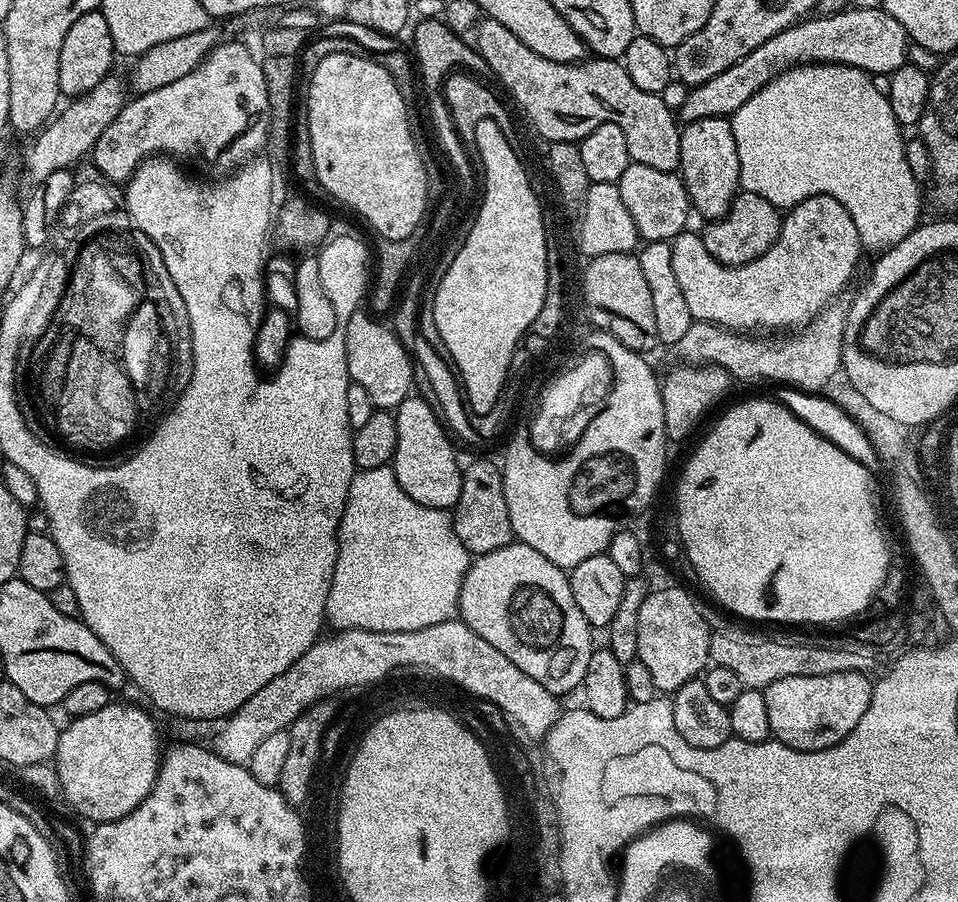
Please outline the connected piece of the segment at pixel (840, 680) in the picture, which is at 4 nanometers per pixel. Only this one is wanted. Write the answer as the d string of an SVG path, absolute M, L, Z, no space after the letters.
M839 672L821 676L782 678L763 689L766 714L775 739L803 752L817 752L840 744L866 714L874 687L863 672Z

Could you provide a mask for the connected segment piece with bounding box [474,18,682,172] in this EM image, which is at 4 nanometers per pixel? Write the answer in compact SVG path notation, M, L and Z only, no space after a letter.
M487 18L479 21L475 36L474 47L486 66L490 66L492 76L500 79L501 86L516 99L521 113L531 112L531 127L537 137L548 142L579 142L586 138L590 126L614 122L626 134L633 164L663 172L679 169L682 128L677 113L668 109L663 95L638 90L619 59L589 58L578 64L550 62L550 58L542 58L530 46L518 42L502 22Z

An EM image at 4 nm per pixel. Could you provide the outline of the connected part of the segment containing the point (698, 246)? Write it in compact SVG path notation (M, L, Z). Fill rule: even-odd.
M815 196L814 198L806 198L806 202L798 202L793 208L787 209L786 215L780 221L780 237L770 246L770 250L766 250L766 254L762 254L758 258L750 261L748 264L723 264L718 262L718 258L714 258L714 254L710 254L710 250L706 250L706 246L702 242L700 232L694 230L685 230L679 232L673 240L671 240L674 275L678 277L678 287L681 288L683 296L686 297L686 306L690 306L690 314L693 320L705 320L711 324L716 324L720 328L726 328L730 332L739 332L741 334L756 334L759 328L765 328L765 333L780 334L785 330L799 330L813 320L826 305L833 303L837 299L836 296L848 283L852 280L852 275L856 272L856 267L860 264L860 255L862 249L860 247L860 235L858 234L858 226L854 226L854 218L850 218L850 214L846 214L846 206L842 206L842 202L838 202L838 198L830 198L829 196Z

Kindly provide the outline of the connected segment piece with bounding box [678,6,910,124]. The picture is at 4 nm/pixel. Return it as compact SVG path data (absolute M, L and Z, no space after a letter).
M848 8L845 12L832 12L829 16L812 19L805 18L774 34L774 38L758 46L758 50L746 54L746 58L730 66L730 70L722 70L722 74L710 78L710 82L689 87L678 107L679 119L689 124L702 118L730 118L745 102L750 102L762 86L798 64L845 64L878 77L888 76L909 63L910 41L906 30L902 22L898 22L898 18L885 8Z

